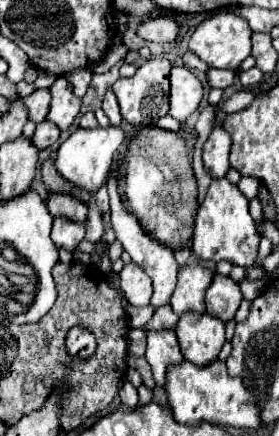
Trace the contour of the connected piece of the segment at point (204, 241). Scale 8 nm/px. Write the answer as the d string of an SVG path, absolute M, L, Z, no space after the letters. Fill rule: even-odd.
M225 177L213 179L203 205L195 217L195 235L193 235L193 251L205 261L231 261L239 267L253 267L259 255L259 239L255 221L249 215L247 197L231 185Z

